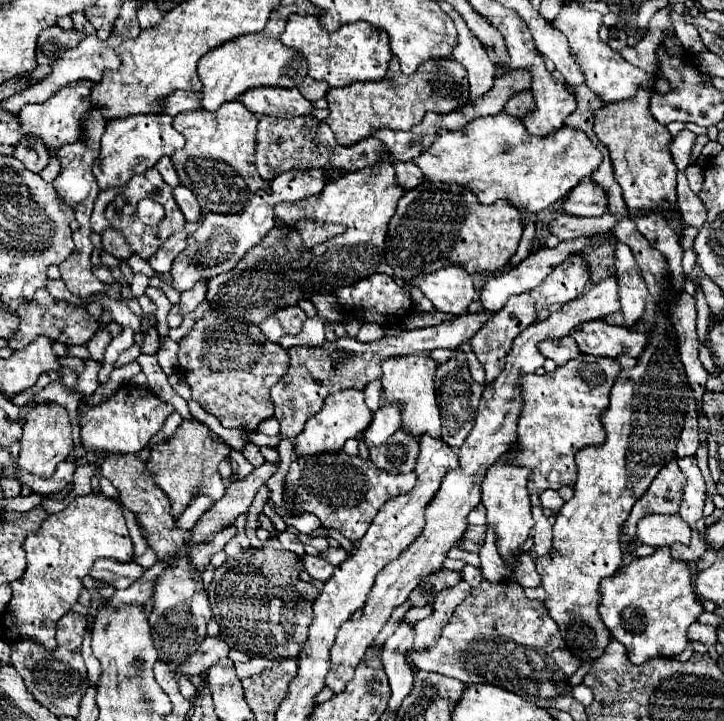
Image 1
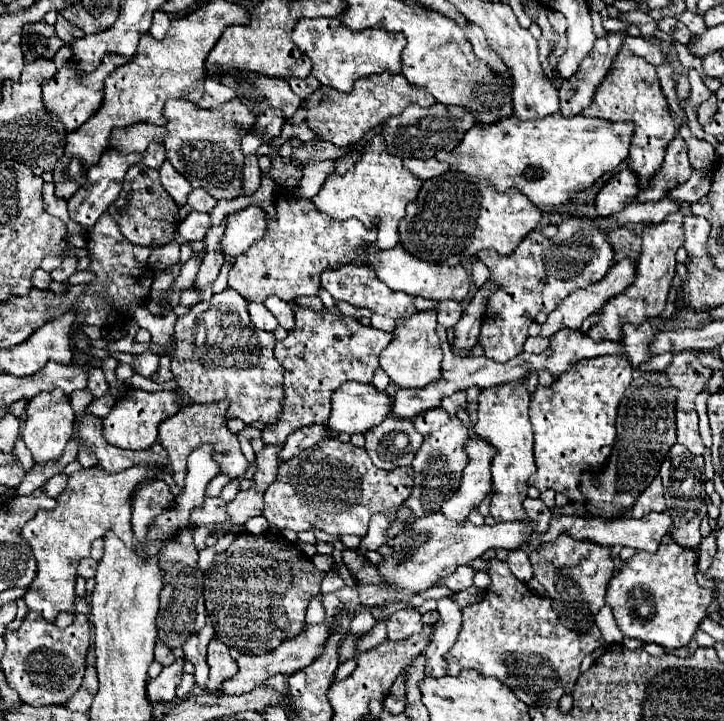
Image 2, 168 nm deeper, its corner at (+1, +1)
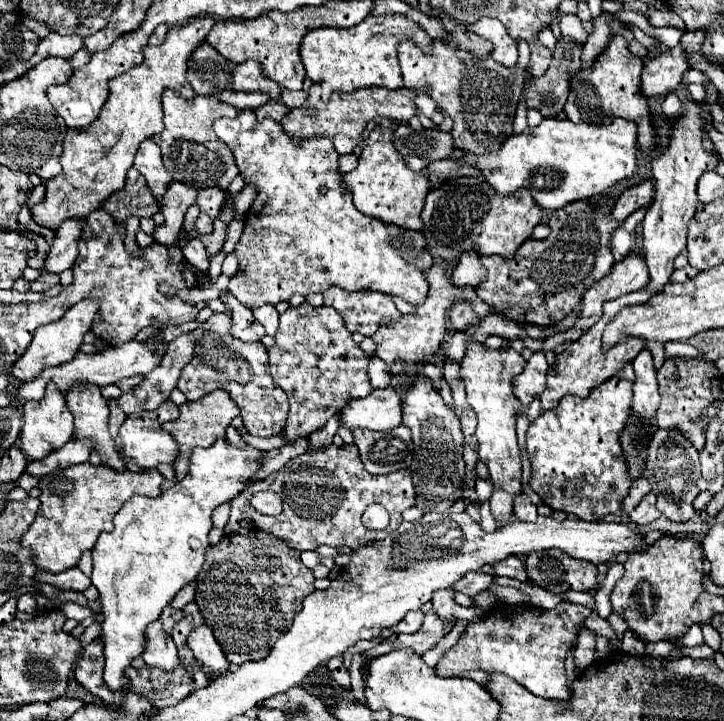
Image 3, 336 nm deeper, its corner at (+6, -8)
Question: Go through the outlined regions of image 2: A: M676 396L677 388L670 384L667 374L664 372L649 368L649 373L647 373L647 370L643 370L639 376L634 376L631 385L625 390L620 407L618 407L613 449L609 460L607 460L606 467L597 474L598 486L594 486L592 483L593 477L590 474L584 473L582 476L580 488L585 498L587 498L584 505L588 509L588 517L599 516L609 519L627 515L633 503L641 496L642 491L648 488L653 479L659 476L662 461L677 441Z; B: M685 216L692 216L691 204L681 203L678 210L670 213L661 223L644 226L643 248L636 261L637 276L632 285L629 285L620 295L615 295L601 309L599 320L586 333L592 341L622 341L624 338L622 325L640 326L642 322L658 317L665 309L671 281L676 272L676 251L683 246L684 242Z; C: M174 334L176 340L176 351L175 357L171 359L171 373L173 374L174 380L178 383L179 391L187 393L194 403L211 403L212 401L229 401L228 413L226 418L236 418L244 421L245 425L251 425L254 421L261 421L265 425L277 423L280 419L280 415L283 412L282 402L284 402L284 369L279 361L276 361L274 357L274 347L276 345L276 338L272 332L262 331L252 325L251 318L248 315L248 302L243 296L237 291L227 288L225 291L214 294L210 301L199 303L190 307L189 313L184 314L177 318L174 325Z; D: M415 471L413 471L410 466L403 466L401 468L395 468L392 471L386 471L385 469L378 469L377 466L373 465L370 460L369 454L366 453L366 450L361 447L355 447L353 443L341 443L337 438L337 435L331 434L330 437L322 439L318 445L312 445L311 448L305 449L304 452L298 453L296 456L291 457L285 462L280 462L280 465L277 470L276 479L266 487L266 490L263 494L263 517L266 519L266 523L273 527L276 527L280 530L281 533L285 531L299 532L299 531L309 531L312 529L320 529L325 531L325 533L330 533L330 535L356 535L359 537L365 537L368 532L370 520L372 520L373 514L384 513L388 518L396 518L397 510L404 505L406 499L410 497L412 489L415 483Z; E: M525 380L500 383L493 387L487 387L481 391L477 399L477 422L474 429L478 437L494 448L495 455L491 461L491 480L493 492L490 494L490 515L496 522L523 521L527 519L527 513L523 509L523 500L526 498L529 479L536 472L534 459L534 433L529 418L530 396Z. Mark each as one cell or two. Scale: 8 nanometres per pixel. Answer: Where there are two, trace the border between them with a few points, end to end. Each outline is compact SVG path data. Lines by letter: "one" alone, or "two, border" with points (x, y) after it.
A: one
B: one
C: one
D: one
E: one

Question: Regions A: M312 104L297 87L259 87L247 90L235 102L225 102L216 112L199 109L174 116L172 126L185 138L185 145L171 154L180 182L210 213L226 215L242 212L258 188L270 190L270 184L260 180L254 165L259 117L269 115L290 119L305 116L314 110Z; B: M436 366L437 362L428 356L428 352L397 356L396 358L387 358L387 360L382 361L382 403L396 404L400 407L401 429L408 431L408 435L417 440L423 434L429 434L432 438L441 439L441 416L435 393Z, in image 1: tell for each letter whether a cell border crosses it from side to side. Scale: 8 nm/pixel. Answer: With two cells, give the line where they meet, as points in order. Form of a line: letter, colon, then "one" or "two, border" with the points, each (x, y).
A: two, border (238, 100), (249, 109), (259, 116)
B: one

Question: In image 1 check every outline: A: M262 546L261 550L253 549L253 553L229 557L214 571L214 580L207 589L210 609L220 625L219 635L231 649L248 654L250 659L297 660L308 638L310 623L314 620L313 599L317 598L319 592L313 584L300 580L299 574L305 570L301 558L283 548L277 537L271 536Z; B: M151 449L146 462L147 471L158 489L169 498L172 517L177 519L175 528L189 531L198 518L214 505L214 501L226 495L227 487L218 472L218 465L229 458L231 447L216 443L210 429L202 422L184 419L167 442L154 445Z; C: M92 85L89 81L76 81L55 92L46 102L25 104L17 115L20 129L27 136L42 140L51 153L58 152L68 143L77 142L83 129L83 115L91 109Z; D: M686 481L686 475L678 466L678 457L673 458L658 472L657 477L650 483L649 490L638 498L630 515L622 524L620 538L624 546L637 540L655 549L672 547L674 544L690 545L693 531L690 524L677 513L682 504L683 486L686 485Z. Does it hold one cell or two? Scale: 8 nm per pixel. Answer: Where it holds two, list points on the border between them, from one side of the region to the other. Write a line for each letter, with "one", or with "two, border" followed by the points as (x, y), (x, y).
A: one
B: two, border (213, 501), (205, 495), (198, 495), (177, 519)
C: one
D: two, border (677, 513), (650, 513), (645, 515), (636, 525), (637, 539)

